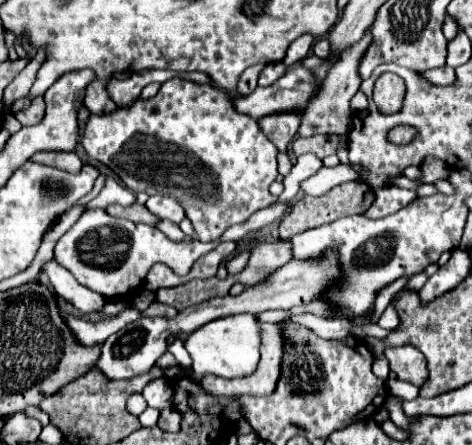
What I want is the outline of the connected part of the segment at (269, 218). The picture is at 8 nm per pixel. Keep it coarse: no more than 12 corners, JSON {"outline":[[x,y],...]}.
{"outline":[[102,208],[58,240],[54,260],[86,288],[120,298],[156,262],[186,276],[222,242],[284,216],[258,210],[216,242],[174,242]]}

